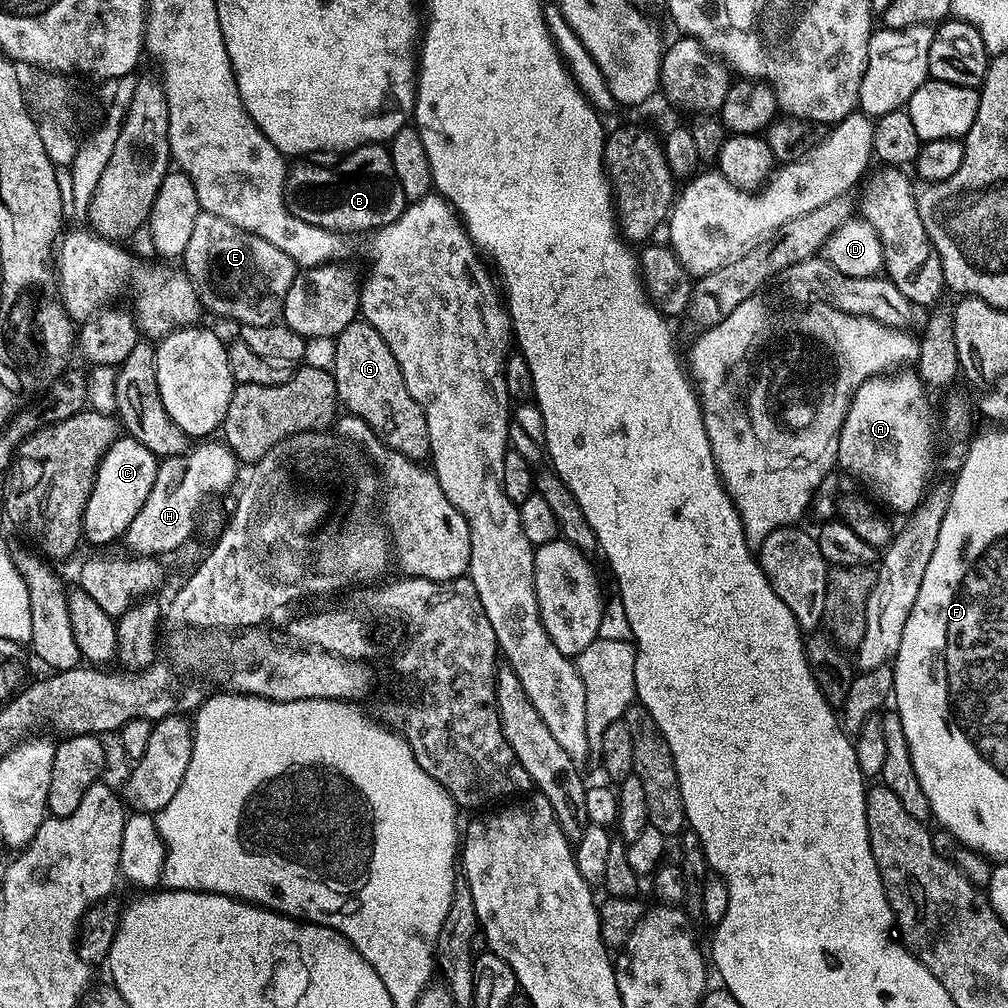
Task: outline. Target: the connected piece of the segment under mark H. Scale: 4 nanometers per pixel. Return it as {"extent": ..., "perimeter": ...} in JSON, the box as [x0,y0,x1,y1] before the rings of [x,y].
{"extent":[122,442,238,558],"perimeter":[[[200,442],[177,456],[165,456],[156,469],[156,481],[134,522],[124,531],[122,544],[129,553],[138,556],[164,558],[167,552],[176,552],[192,536],[196,528],[196,511],[215,488],[228,488],[236,480],[238,461],[232,449],[223,442]]]}

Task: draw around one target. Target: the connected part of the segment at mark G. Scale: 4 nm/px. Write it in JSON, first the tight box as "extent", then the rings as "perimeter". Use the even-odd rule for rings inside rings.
{"extent":[330,318,430,461],"perimeter":[[[357,318],[350,326],[346,326],[346,330],[337,334],[334,344],[336,344],[336,349],[332,352],[330,371],[336,380],[336,394],[339,403],[343,407],[345,404],[348,407],[345,409],[351,415],[362,418],[362,422],[366,422],[366,426],[370,426],[370,430],[374,430],[376,437],[386,447],[398,450],[398,454],[411,460],[427,461],[430,456],[430,430],[426,426],[426,414],[422,410],[422,406],[418,406],[418,402],[414,402],[414,398],[410,398],[410,390],[406,390],[402,370],[398,366],[394,354],[390,354],[390,346],[386,346],[386,342],[382,342],[382,334],[378,334],[378,330],[374,330],[374,326],[370,326],[362,318]]]}

